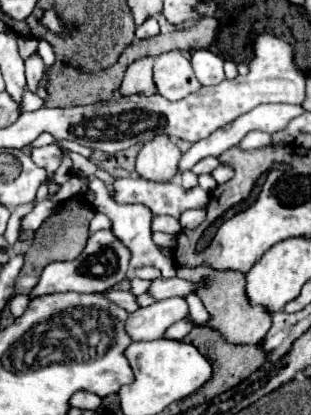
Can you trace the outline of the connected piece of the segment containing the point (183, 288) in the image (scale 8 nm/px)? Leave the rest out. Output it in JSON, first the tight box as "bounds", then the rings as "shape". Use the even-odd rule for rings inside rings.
{"bounds":[148,279,194,301],"shape":[[[152,279],[150,281],[150,287],[148,287],[148,293],[156,299],[156,301],[162,301],[162,299],[168,299],[168,297],[176,297],[176,295],[188,295],[192,293],[194,285],[192,283],[186,283],[184,279]]]}

